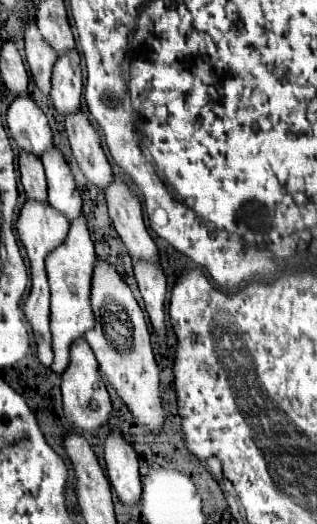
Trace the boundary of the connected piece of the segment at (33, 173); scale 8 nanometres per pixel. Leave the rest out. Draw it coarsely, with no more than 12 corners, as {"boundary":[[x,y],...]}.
{"boundary":[[21,151],[19,173],[27,199],[47,201],[41,159]]}

